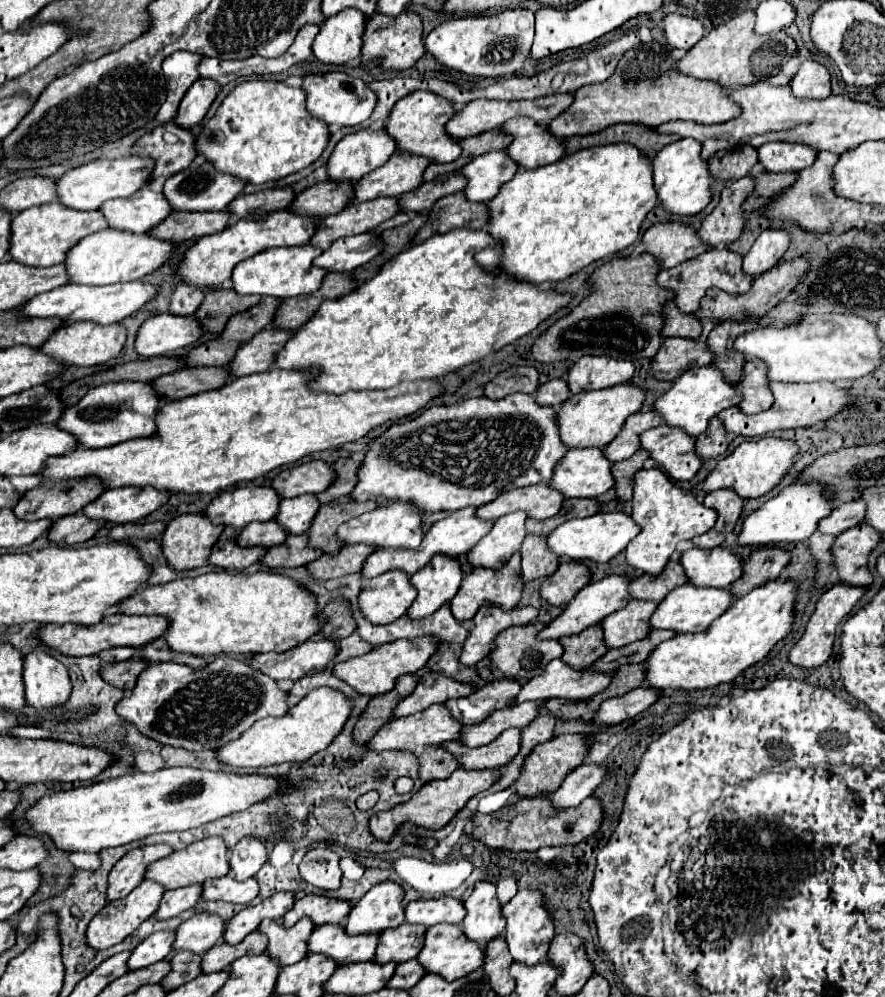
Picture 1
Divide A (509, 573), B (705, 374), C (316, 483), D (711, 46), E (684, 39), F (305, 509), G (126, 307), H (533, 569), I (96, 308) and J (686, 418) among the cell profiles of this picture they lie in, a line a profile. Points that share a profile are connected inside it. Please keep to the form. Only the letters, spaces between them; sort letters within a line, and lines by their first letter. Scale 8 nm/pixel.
A
B J
C
D
E
F
G I
H

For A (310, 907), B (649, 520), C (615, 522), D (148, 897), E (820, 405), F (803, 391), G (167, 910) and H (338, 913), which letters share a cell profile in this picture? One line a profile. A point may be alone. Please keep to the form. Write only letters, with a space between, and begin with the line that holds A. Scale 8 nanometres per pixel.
A H
B
C
D
E F
G

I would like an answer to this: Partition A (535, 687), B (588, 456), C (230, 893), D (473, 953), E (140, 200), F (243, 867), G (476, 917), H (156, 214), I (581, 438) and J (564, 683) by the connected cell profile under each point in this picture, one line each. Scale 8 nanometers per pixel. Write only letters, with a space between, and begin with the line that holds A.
A J
B
C
D
E H
F
G
I

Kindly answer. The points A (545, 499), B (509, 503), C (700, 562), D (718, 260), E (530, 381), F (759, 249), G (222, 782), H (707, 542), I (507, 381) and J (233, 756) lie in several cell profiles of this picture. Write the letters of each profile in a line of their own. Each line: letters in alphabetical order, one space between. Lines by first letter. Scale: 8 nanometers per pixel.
A B
C
D
E I
F
G
H
J

